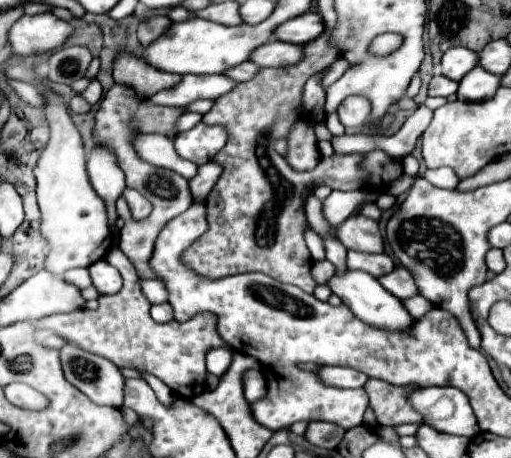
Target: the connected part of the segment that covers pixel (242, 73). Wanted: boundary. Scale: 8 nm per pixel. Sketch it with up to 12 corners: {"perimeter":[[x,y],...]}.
{"perimeter":[[243,62],[229,72],[229,78],[247,82],[261,70],[259,64]]}

